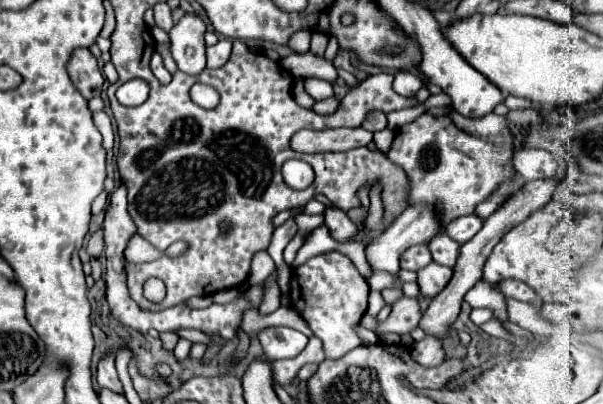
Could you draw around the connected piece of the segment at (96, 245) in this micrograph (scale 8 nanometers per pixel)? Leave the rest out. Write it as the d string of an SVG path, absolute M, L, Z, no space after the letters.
M98 229L98 231L94 231L92 235L90 235L90 239L88 239L88 245L86 245L86 251L88 251L88 255L90 257L98 257L100 255L100 251L102 251L102 247L104 247L104 243L102 243L102 229Z

